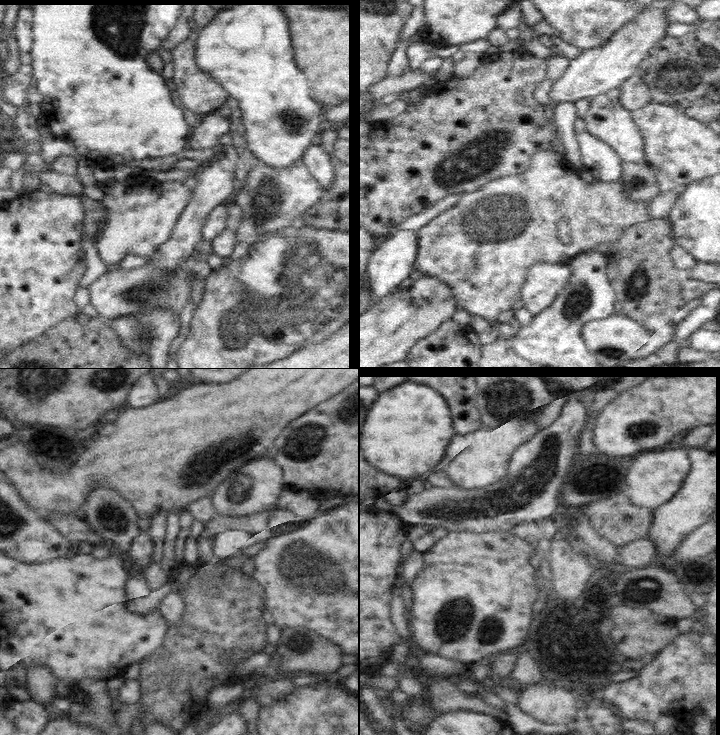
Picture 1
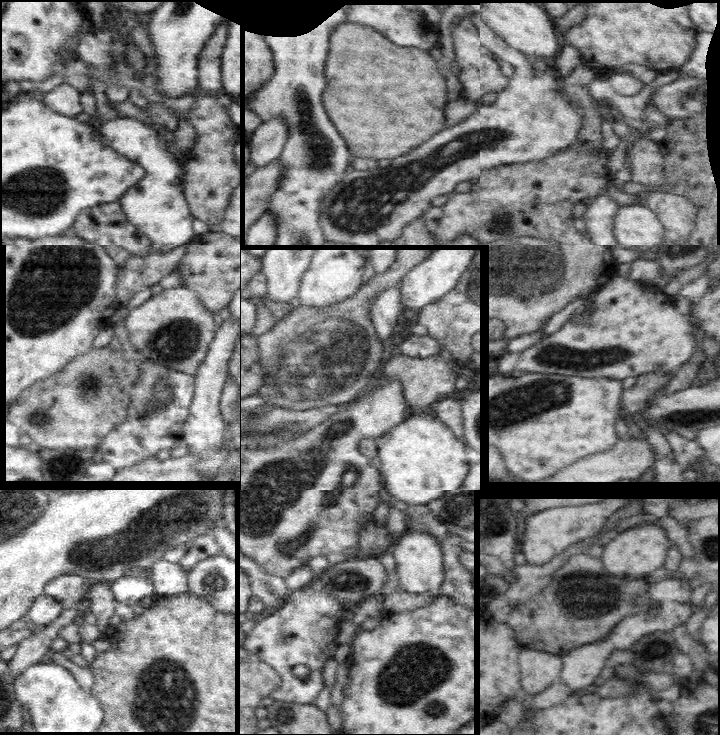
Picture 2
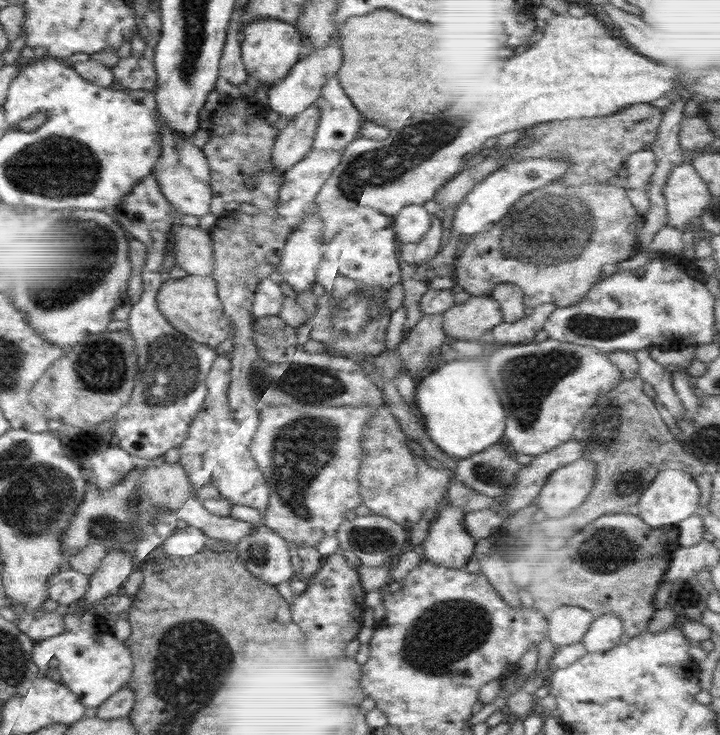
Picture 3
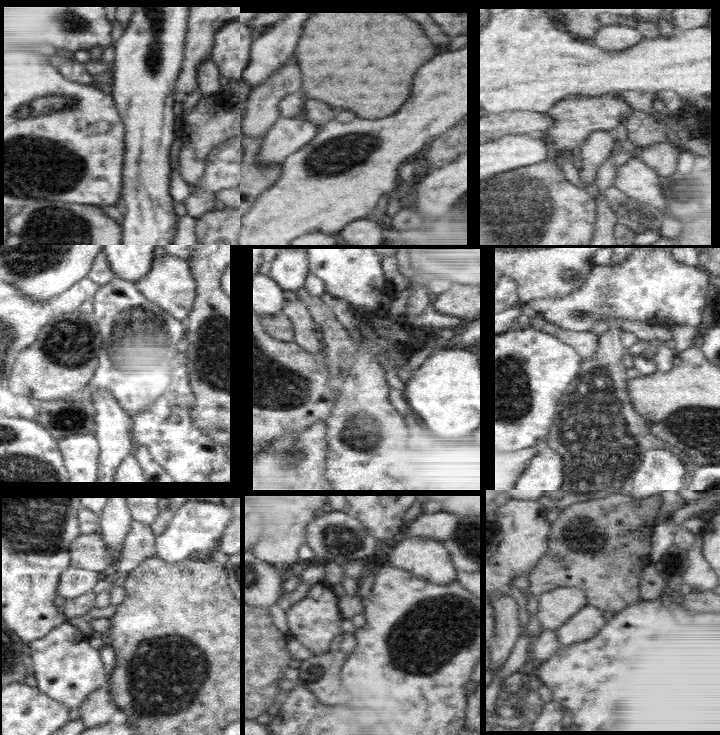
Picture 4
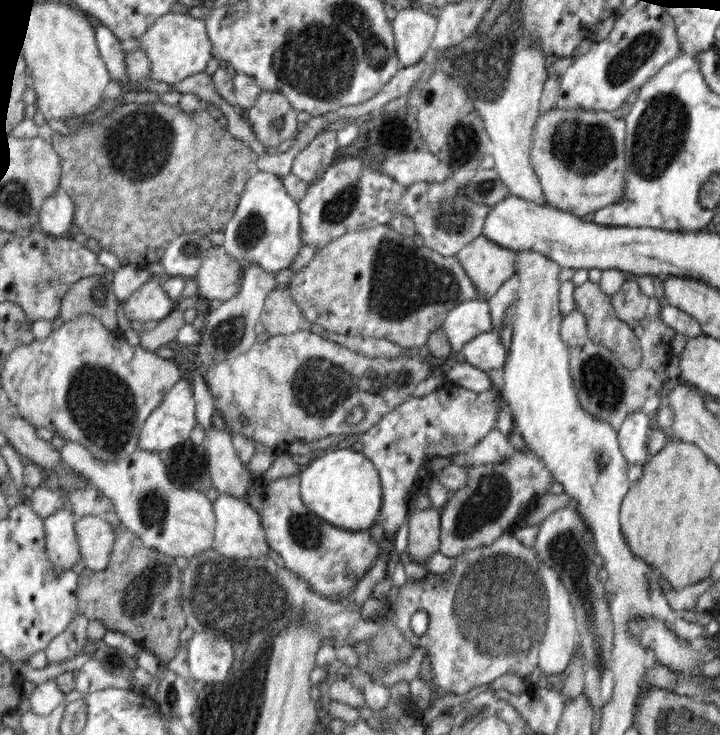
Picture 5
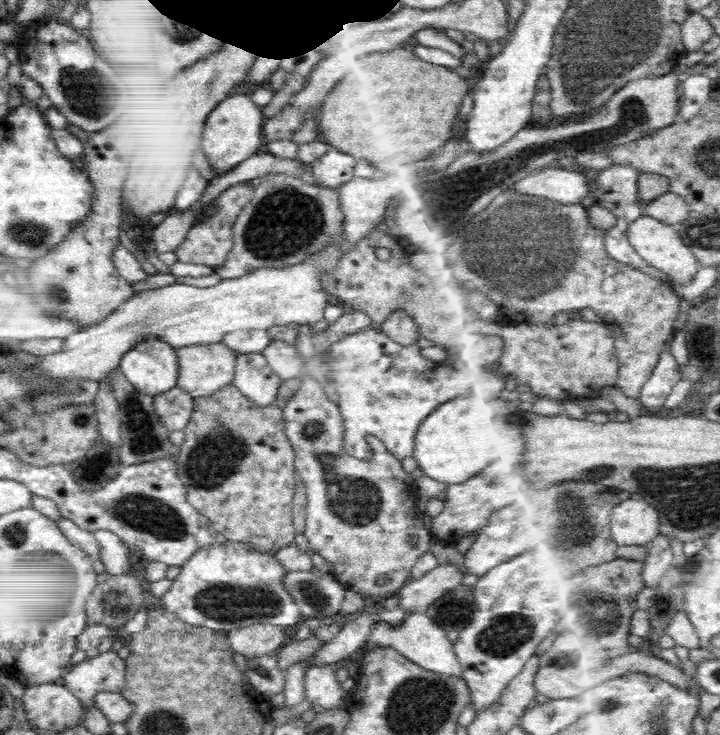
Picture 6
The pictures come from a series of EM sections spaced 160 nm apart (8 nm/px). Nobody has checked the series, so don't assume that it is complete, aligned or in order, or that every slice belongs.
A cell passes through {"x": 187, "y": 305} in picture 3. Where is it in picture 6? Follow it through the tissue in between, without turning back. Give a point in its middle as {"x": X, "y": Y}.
{"x": 203, "y": 369}

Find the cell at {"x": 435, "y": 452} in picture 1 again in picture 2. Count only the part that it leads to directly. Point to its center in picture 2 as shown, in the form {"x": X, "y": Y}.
{"x": 422, "y": 464}

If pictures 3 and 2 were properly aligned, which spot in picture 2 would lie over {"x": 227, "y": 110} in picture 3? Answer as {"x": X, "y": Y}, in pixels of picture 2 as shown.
{"x": 207, "y": 135}

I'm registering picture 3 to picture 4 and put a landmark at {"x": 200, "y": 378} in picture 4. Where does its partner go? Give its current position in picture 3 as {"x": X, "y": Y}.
{"x": 230, "y": 404}

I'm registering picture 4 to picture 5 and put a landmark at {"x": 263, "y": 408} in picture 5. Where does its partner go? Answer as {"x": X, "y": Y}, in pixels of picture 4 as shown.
{"x": 400, "y": 481}

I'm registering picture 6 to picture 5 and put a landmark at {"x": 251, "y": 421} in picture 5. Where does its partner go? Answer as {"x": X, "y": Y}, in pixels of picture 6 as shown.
{"x": 402, "y": 555}

